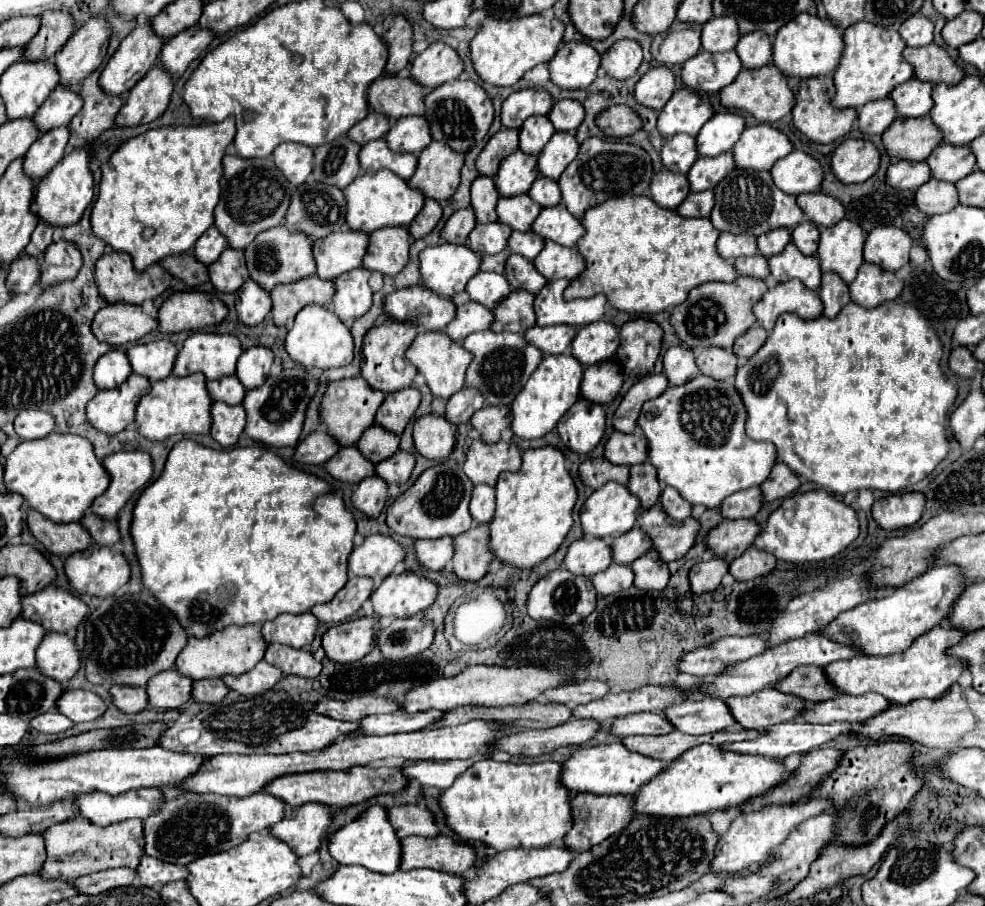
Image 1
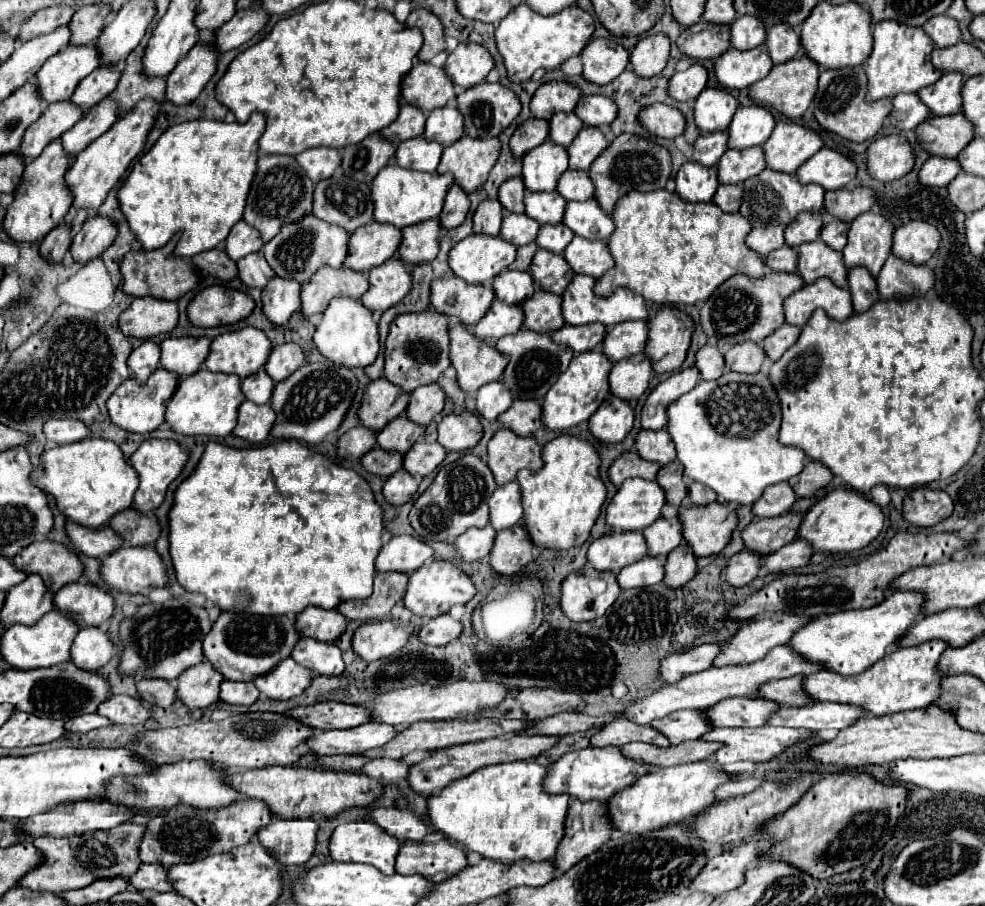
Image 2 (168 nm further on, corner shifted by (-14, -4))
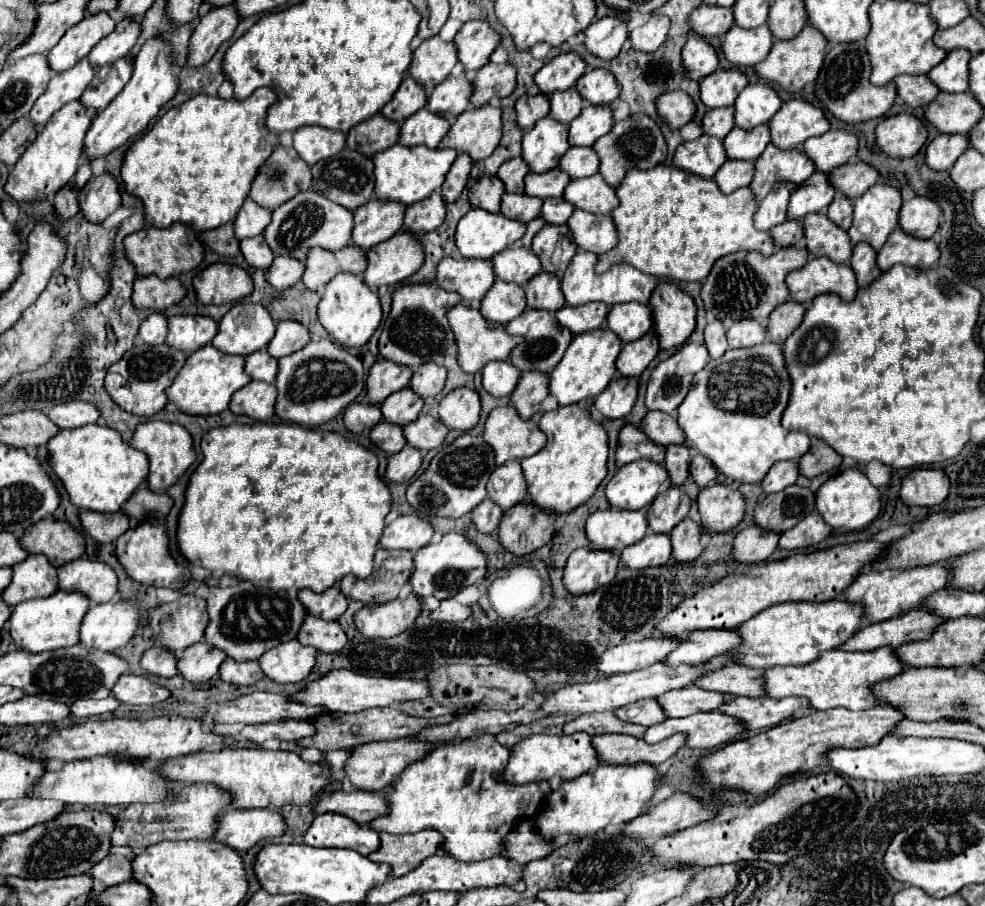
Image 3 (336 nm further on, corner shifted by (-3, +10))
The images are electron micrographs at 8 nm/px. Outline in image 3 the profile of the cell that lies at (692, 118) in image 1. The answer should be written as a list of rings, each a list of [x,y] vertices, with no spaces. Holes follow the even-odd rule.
[[[717,69],[701,81],[701,101],[709,107],[729,107],[747,87],[747,77],[739,69]]]

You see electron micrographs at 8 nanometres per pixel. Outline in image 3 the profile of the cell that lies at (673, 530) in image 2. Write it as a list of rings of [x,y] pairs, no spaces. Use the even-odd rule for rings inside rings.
[[[669,487],[661,495],[655,497],[647,511],[649,529],[653,533],[671,533],[671,529],[681,523],[691,507],[691,499],[679,487]]]

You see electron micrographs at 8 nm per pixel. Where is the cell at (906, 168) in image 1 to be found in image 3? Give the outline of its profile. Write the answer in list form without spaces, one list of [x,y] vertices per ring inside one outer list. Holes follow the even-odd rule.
[[[941,133],[937,139],[933,139],[927,147],[927,165],[931,169],[951,169],[953,163],[959,159],[959,155],[969,147],[967,135],[953,135],[953,133]]]

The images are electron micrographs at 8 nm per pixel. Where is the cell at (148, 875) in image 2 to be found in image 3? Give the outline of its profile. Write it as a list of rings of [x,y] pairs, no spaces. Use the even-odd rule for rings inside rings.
[[[111,847],[109,855],[89,869],[89,877],[103,887],[119,885],[123,881],[131,881],[131,861],[133,849],[129,847]]]

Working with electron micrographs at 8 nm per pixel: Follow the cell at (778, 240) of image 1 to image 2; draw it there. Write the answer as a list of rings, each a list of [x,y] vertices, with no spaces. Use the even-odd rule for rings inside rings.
[[[802,213],[798,215],[798,219],[794,219],[794,223],[790,223],[784,231],[784,239],[788,247],[798,247],[802,243],[814,241],[820,237],[820,215],[810,215],[810,213]]]

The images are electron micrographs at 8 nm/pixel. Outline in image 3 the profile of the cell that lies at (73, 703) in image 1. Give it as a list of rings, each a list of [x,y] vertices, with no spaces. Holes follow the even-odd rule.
[[[127,673],[119,677],[117,685],[113,687],[113,695],[127,705],[153,705],[165,701],[171,691],[155,681],[151,681],[145,675],[133,675]]]

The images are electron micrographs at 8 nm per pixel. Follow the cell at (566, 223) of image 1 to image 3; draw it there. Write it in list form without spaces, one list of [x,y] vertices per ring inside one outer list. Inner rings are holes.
[[[599,173],[585,179],[571,179],[563,197],[589,213],[611,213],[619,205],[615,189]]]

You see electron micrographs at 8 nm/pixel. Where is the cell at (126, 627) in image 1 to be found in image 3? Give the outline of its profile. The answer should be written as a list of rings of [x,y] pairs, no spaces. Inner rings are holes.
[[[183,595],[173,603],[163,603],[147,615],[155,641],[171,651],[183,651],[205,635],[207,603],[195,595]]]

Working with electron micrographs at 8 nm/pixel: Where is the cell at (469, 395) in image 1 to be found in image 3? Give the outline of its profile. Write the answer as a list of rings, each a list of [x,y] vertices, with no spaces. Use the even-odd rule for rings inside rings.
[[[491,361],[483,367],[481,373],[483,373],[483,387],[493,397],[511,395],[521,377],[519,369],[515,369],[515,365],[511,365],[509,361]]]

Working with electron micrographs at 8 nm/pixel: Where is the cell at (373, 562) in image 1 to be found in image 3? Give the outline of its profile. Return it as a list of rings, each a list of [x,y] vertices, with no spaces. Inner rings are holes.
[[[401,515],[391,525],[385,527],[385,533],[381,537],[381,547],[419,551],[431,541],[433,533],[435,533],[435,527],[427,517]]]

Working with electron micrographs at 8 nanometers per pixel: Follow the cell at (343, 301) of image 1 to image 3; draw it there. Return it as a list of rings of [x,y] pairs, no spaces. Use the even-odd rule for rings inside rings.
[[[401,231],[391,239],[371,247],[367,251],[369,267],[363,275],[371,289],[381,285],[397,285],[421,269],[423,245],[419,245],[419,235],[411,231]]]

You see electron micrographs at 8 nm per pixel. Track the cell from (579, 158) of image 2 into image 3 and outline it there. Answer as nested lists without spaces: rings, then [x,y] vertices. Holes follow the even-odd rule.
[[[589,105],[569,123],[569,143],[587,147],[611,131],[615,125],[609,105]]]

